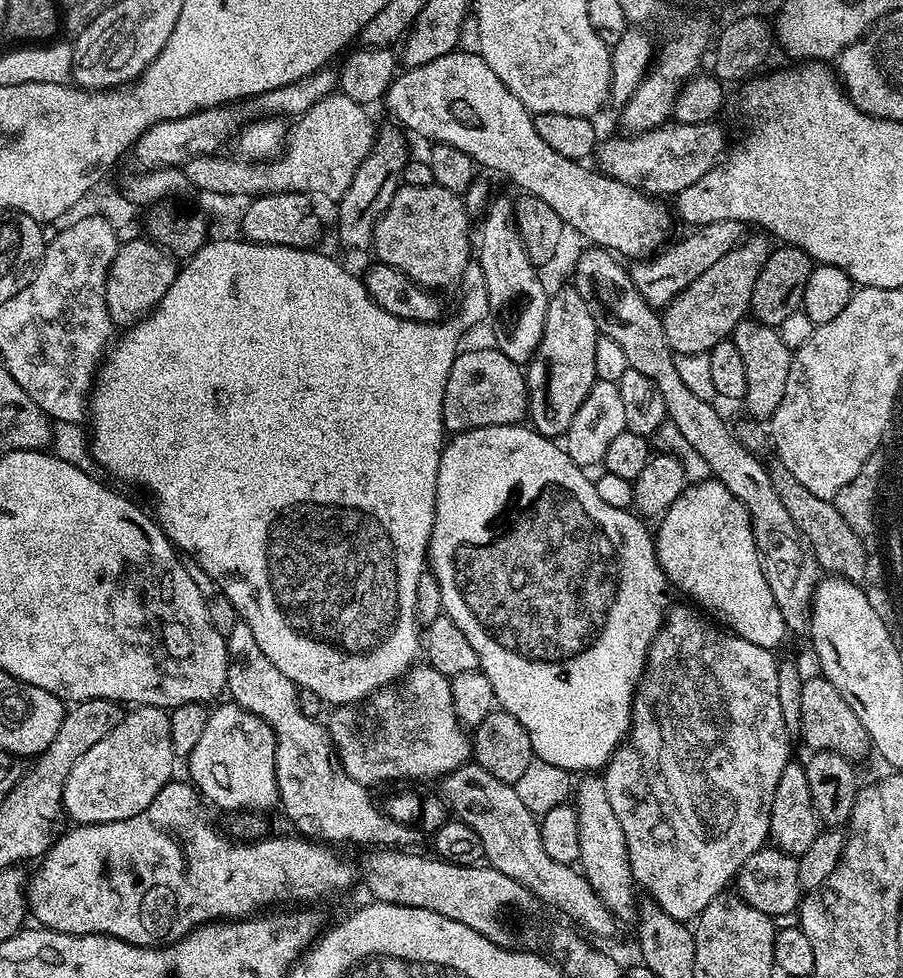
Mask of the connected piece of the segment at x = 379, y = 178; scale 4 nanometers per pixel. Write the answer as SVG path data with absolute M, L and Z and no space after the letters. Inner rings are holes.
M381 127L375 133L372 151L366 154L365 160L358 166L353 181L336 205L334 226L341 242L345 244L345 249L364 250L371 245L378 218L382 218L382 214L394 198L396 189L401 187L404 167L410 159L409 137L399 127L391 127L384 129Z

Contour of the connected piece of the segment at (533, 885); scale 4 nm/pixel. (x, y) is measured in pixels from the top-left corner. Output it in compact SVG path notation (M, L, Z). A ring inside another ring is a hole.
M477 762L456 767L441 777L440 784L441 797L449 809L478 834L483 846L483 857L489 867L526 886L547 907L549 904L565 912L569 916L567 919L585 933L593 932L596 936L615 934L618 927L616 917L604 905L602 898L594 894L584 873L571 863L550 858L550 854L542 849L536 816L522 803L513 785L498 780Z

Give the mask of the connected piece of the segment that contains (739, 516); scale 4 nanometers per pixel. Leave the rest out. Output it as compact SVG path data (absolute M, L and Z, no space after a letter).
M709 478L689 483L680 497L659 517L658 522L660 525L654 528L656 557L669 585L673 589L681 588L686 595L693 596L701 609L709 613L717 612L725 620L723 623L737 636L746 638L746 642L754 642L754 646L763 648L779 649L789 628L770 592L766 575L763 574L759 551L755 546L751 515L743 502L718 479Z

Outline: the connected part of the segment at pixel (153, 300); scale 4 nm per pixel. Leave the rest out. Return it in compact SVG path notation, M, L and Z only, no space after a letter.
M139 236L132 241L121 243L116 250L111 268L107 274L106 294L107 312L115 327L129 328L143 319L166 294L166 290L180 274L171 251L151 239Z

